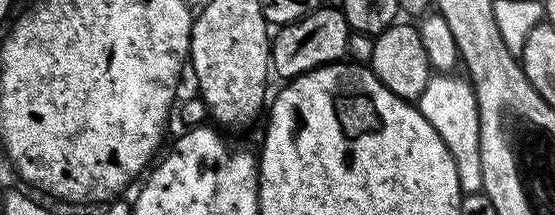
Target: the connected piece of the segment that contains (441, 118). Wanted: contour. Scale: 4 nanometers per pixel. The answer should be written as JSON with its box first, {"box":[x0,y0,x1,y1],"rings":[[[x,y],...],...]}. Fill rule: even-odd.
{"box":[416,76,483,195],"rings":[[[444,76],[433,77],[424,92],[416,101],[421,116],[440,134],[441,140],[448,146],[457,166],[463,193],[475,195],[483,189],[482,152],[479,150],[479,114],[478,105],[460,104],[454,93],[444,89],[449,80]]]}

